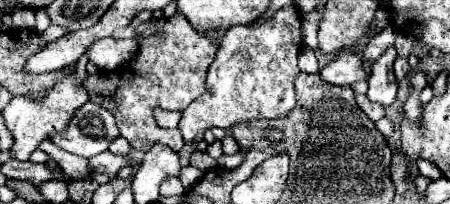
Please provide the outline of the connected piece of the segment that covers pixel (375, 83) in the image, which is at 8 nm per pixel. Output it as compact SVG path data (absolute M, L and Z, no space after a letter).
M388 47L384 55L372 65L372 75L370 75L370 89L368 89L368 99L376 101L380 105L390 105L396 99L396 77L392 71L392 63L396 59L396 49Z

